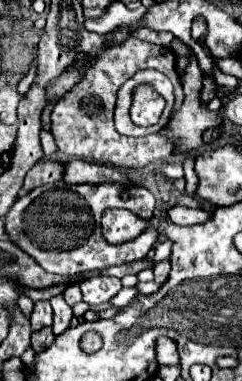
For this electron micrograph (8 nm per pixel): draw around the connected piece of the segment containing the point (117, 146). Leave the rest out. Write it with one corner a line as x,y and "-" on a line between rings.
129,37
113,47
103,49
89,67
85,69
81,81
67,91
51,113
51,133
59,151
69,159
93,159
99,163
109,163
113,167
145,167
161,159
169,159
173,153
173,139
167,135
169,125
147,137
123,137
113,127
113,111
119,87
141,69
157,69
165,73
175,87
175,111
183,105
183,87
179,73
175,69
175,53
167,47
153,45
135,37

